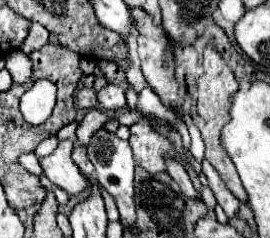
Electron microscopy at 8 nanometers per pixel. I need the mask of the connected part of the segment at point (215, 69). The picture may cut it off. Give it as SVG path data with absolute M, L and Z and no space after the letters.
M212 41L204 47L204 73L196 79L196 111L200 115L200 133L202 133L202 139L206 143L206 159L220 171L222 179L226 181L228 189L240 199L240 201L246 201L246 195L244 195L244 187L236 175L236 169L234 169L234 163L230 161L228 153L224 151L222 143L220 143L220 129L222 125L228 121L228 115L226 115L226 107L228 107L228 97L232 93L238 91L238 83L234 79L234 73L230 69L230 65L222 59L222 55L216 51L216 47L212 45Z

